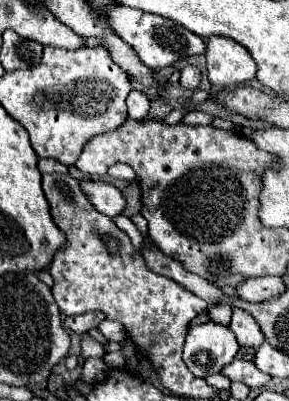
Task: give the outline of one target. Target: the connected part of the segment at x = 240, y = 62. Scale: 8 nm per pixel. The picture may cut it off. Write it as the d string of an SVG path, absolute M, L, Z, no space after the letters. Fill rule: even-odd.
M210 37L206 43L208 79L220 89L242 85L256 75L256 63L248 49L230 37Z

